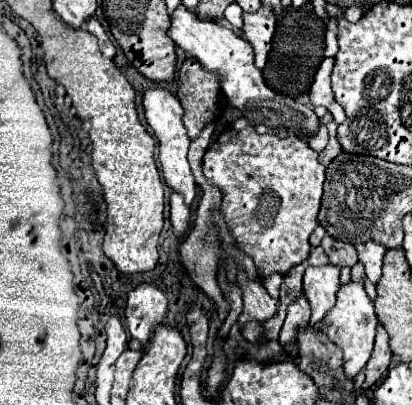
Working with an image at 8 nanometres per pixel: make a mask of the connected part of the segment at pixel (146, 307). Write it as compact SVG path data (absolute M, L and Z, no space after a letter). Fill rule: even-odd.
M141 284L129 292L125 318L127 328L133 340L141 346L147 346L153 330L165 320L167 314L167 298L153 284Z

